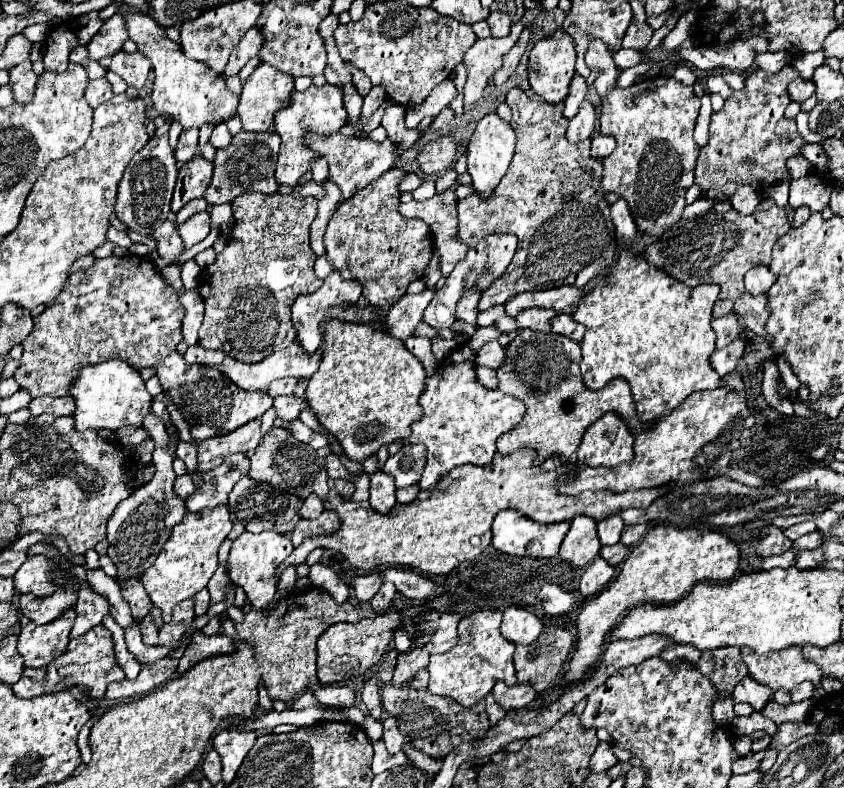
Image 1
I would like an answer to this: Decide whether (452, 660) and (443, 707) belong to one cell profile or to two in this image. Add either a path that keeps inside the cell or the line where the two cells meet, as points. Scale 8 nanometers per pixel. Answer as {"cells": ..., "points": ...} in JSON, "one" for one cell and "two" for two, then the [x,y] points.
{"cells":"two","points":[[427,669],[429,672],[428,690],[432,694],[452,697],[453,701],[465,707],[474,707],[481,699],[484,699]]}

